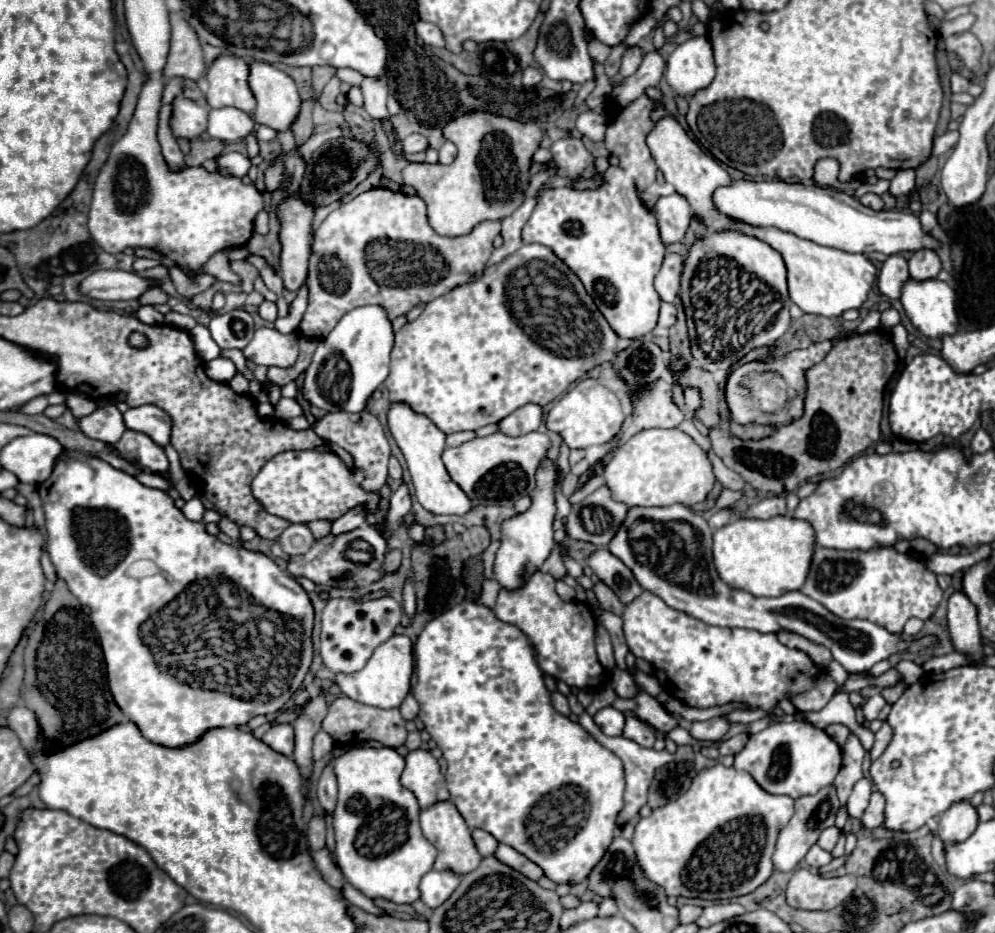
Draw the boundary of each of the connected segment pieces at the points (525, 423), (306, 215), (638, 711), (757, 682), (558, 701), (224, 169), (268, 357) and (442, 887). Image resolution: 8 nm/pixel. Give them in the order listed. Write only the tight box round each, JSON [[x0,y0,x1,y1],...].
[[499,402,543,436],[279,196,315,292],[613,690,679,732],[623,590,825,710],[551,692,571,716],[217,152,250,178],[243,328,297,368],[419,870,461,908]]

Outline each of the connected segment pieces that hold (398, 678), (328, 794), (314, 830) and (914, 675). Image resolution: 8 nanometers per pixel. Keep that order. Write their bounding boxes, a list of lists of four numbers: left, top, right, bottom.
[[335,634,413,708],[317,762,337,814],[307,816,325,850],[895,660,923,684]]

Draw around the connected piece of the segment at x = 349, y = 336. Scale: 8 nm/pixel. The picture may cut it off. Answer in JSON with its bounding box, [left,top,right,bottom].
[301,306,393,412]

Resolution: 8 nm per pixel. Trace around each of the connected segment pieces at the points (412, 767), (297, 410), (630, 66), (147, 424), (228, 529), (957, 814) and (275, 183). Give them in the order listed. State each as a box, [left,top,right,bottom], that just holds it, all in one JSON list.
[[401,750,449,808],[275,398,303,422],[621,46,643,76],[125,404,171,448],[219,516,239,542],[937,802,979,844],[265,164,283,192]]

